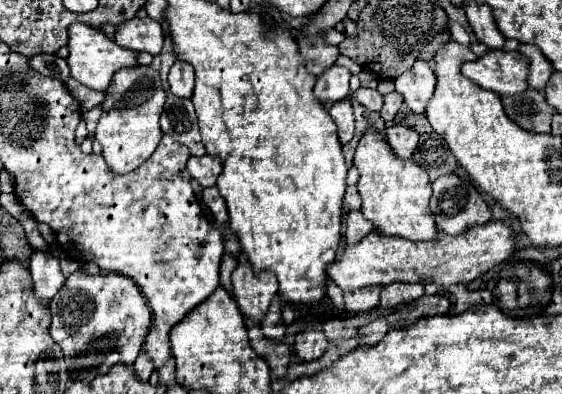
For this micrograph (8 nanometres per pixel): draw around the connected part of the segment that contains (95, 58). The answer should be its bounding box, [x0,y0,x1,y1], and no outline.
[67,22,139,92]

